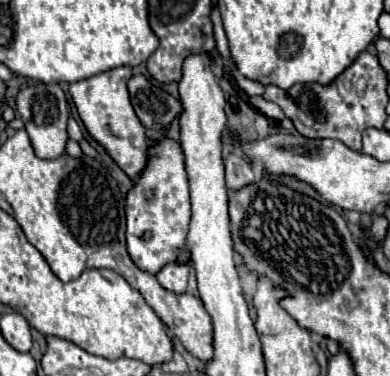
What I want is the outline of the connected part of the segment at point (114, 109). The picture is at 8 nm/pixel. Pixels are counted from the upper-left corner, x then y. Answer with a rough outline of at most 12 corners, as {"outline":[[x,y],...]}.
{"outline":[[131,70],[73,82],[87,132],[137,180],[155,140],[129,102]]}

